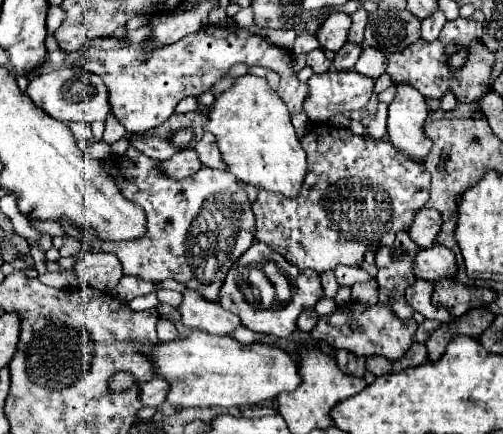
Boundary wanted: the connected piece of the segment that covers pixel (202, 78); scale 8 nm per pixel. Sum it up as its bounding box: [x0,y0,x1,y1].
[68,27,306,131]

